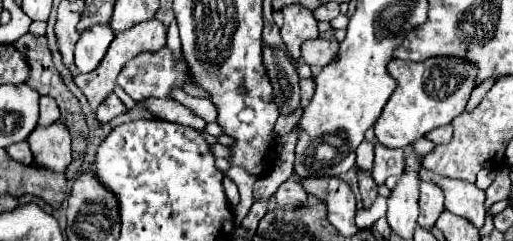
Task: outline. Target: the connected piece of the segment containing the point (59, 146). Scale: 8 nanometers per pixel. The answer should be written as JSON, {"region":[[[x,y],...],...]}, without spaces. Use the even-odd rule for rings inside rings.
{"region":[[[58,119],[48,127],[36,127],[30,137],[28,145],[32,149],[34,161],[48,167],[50,171],[64,173],[68,163],[72,161],[70,151],[70,133],[66,125]]]}

